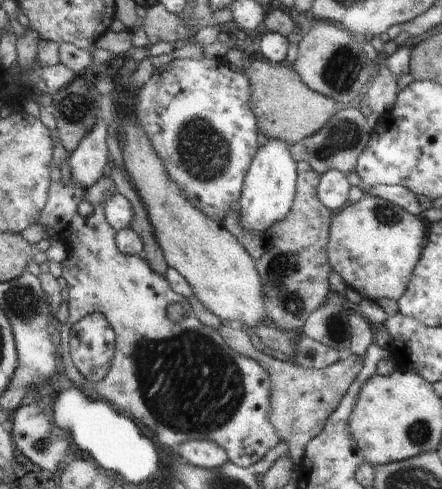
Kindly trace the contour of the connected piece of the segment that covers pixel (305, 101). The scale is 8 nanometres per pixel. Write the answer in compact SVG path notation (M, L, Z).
M255 60L243 71L247 73L251 83L252 100L250 106L252 112L259 122L260 132L264 132L268 140L276 139L285 140L289 143L302 143L306 138L324 127L331 120L332 115L339 110L335 100L309 89L301 76L288 63L278 64L272 61Z

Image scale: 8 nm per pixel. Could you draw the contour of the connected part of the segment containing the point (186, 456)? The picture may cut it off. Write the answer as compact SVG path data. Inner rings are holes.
M188 439L176 448L186 462L200 468L220 468L229 460L226 451L215 442L206 439Z

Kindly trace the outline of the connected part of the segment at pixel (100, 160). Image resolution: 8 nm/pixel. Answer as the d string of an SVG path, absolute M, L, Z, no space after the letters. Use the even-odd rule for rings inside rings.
M98 120L96 127L70 154L72 179L86 188L100 180L106 170L108 150L106 150L106 122Z

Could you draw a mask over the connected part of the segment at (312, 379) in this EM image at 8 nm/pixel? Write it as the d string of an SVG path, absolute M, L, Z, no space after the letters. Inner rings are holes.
M220 325L219 335L230 348L257 360L268 373L271 382L271 399L268 418L278 436L288 445L288 454L298 467L301 458L306 454L307 444L319 435L326 426L331 414L338 410L339 404L346 398L350 386L363 370L363 358L351 353L343 355L334 364L323 369L308 368L292 362L275 359L256 349L245 328L237 325Z

